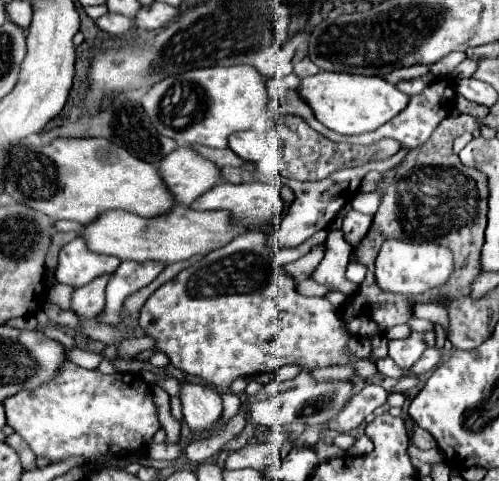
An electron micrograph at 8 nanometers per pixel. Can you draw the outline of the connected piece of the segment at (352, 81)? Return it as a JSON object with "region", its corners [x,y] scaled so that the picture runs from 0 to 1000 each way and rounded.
{"region":[[[635,150],[631,158],[607,162],[603,195],[627,225],[631,245],[679,279],[727,279],[756,270],[788,241],[796,241],[820,212],[816,195],[800,191],[788,175],[780,175],[764,158],[671,154],[671,150]]]}

